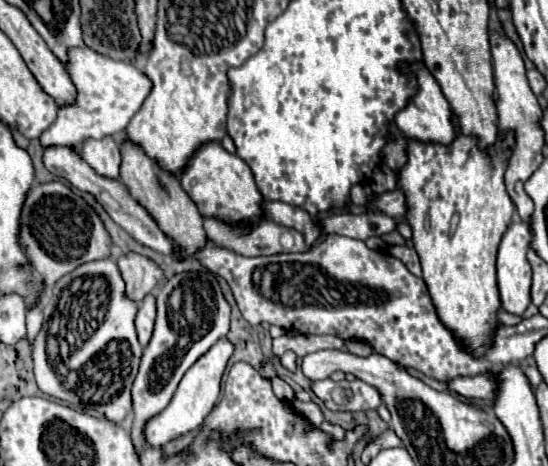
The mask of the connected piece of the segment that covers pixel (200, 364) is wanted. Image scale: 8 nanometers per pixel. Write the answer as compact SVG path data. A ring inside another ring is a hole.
M220 340L216 342L182 378L182 382L178 384L178 390L176 394L172 396L170 404L158 414L154 416L152 420L148 420L146 428L144 428L144 438L146 438L146 444L148 446L154 446L154 448L162 448L166 446L168 442L176 440L176 438L182 438L186 436L188 432L192 430L198 430L204 422L204 418L208 416L208 412L214 408L216 400L218 400L218 394L220 394L220 380L222 380L222 374L224 374L224 368L226 368L226 362L228 358L232 356L234 352L234 346L228 342L228 340Z

